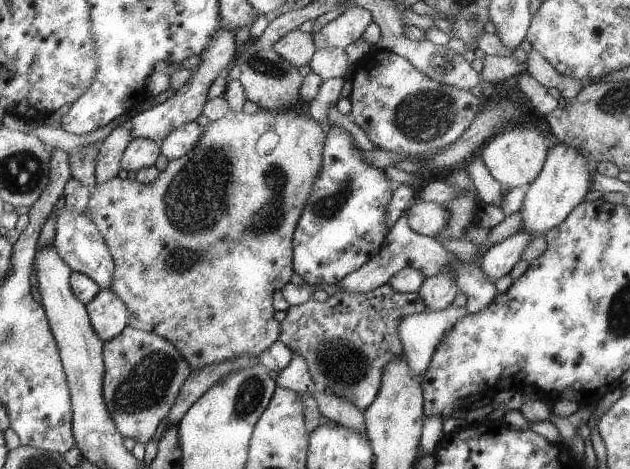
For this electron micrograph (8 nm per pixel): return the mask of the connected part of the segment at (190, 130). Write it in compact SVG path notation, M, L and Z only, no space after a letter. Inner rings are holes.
M195 121L187 122L178 126L176 130L172 130L170 134L159 144L160 152L167 160L180 158L186 154L188 150L192 150L192 146L196 144L200 134L204 128L199 126Z

